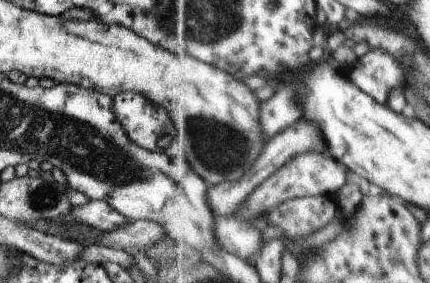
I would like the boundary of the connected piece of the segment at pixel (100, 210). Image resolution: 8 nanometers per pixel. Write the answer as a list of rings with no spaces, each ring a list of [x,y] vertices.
[[[104,199],[91,200],[82,207],[75,206],[70,215],[78,222],[83,222],[91,229],[98,230],[99,232],[112,232],[131,223]]]

